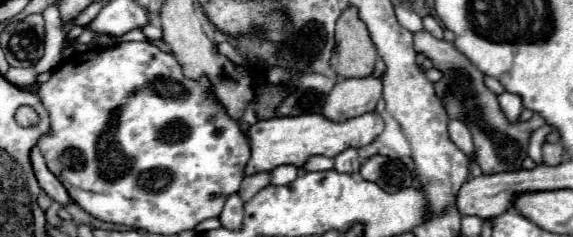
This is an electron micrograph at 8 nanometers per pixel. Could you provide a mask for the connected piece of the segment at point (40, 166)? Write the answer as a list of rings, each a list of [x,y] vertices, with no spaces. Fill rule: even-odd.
[[[38,147],[32,149],[32,165],[34,165],[34,173],[36,173],[36,179],[38,179],[40,187],[42,187],[54,201],[58,201],[60,205],[72,203],[72,197],[68,195],[66,187],[56,179],[56,175],[52,175],[52,171],[48,171],[46,161],[44,161],[44,157],[40,155]]]

